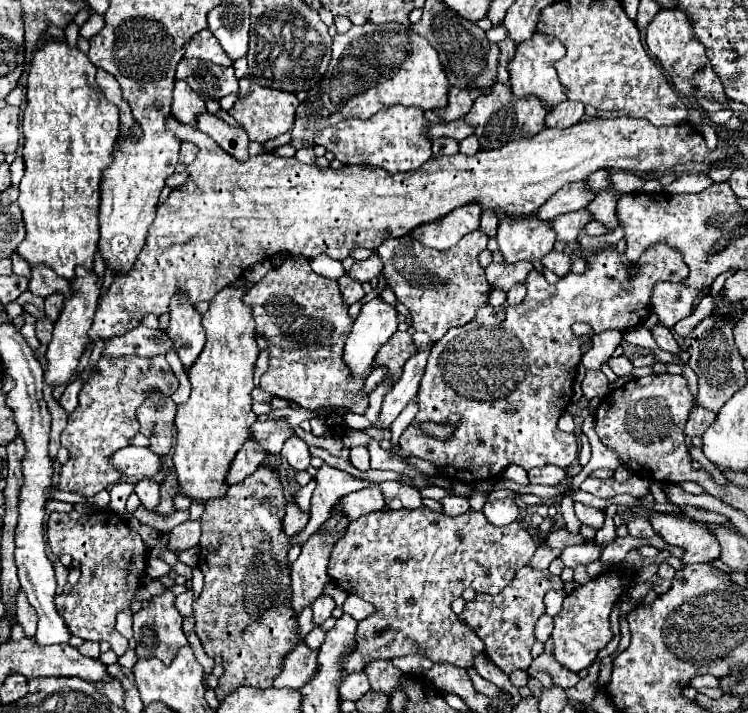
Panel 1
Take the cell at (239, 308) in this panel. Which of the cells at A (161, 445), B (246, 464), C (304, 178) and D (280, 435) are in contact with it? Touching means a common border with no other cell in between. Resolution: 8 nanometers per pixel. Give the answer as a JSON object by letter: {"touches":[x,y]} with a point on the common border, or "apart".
{"A":{"touches":[174,425]},"B":{"touches":[233,461]},"C":{"touches":[219,291]},"D":{"touches":[251,427]}}

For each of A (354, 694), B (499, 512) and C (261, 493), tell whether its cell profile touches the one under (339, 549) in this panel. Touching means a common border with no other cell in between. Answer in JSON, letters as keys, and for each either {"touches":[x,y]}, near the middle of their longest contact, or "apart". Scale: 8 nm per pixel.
{"A":{"touches":[353,672]},"B":{"touches":[496,524]},"C":"apart"}

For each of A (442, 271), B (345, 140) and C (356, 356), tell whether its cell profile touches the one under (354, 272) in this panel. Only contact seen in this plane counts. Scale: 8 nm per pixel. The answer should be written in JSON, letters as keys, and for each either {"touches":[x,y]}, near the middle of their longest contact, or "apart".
{"A":{"touches":[379,260]},"B":"apart","C":"apart"}

